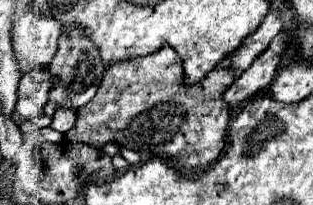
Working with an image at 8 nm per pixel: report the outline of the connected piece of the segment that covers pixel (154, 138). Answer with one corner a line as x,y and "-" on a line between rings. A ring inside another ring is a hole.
166,43
166,47
154,55
112,63
94,99
78,109
78,121
74,129
66,133
66,139
92,147
116,143
152,157
174,159
182,171
202,173
226,147
230,105
222,95
232,81
234,71
220,67
210,71
196,85
182,83
182,59
178,59
176,51

